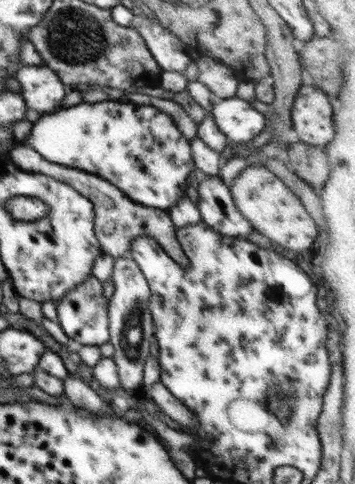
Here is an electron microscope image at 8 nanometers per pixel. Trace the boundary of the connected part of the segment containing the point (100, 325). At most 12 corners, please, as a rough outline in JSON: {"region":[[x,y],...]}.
{"region":[[94,275],[55,305],[77,346],[110,340],[108,303]]}

